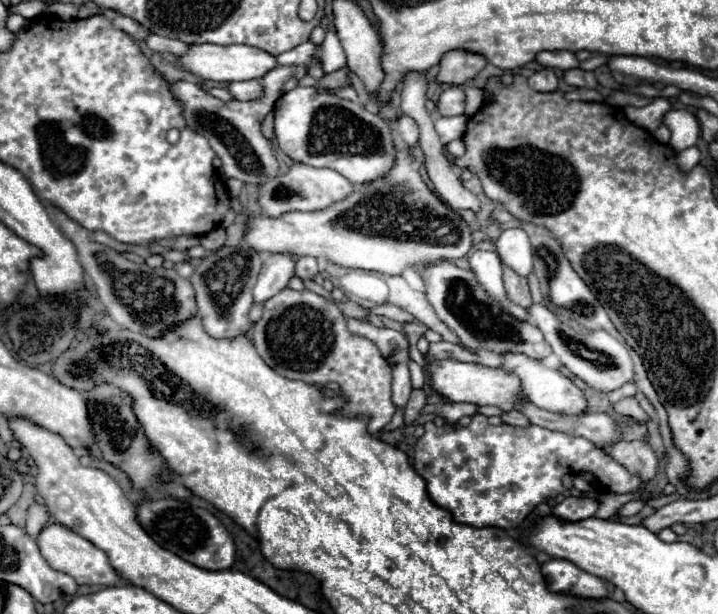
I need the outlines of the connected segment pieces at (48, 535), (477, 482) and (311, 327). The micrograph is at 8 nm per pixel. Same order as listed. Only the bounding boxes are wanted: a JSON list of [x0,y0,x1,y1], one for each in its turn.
[[37,523,123,585],[415,415,641,529],[249,287,397,433]]

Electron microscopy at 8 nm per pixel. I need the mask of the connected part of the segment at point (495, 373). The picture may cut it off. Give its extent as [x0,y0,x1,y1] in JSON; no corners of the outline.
[423,353,523,411]

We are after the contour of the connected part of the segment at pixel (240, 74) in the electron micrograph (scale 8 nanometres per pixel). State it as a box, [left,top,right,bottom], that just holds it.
[179,43,279,83]

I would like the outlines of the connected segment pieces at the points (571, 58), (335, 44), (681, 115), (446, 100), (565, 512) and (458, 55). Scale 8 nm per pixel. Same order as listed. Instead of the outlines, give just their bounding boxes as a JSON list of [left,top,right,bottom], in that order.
[[537,51,579,69],[323,31,346,73],[663,109,699,151],[437,87,465,117],[553,497,597,521],[435,51,487,85]]

